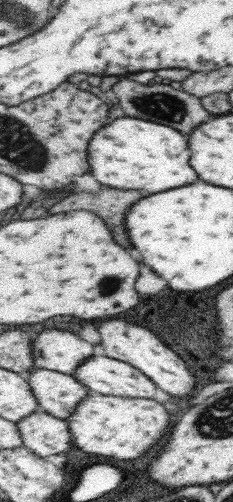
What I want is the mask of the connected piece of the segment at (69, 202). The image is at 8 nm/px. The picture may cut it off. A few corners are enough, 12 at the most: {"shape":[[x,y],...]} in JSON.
{"shape":[[101,188],[70,194],[49,212],[91,210],[123,248],[133,248],[125,214],[141,190]]}

